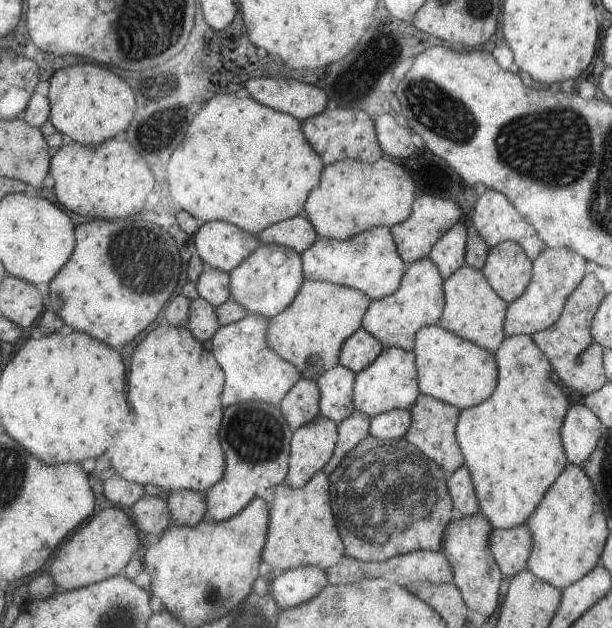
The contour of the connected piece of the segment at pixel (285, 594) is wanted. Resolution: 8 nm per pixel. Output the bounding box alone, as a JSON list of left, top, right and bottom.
[271,566,330,609]

